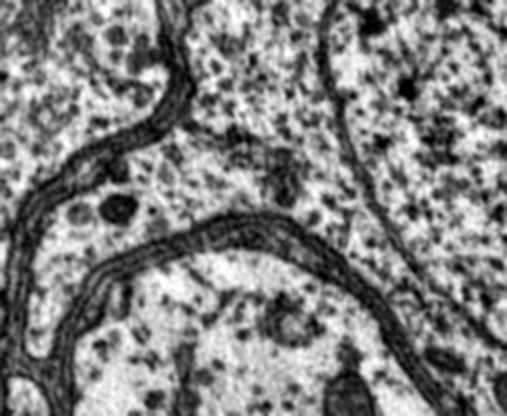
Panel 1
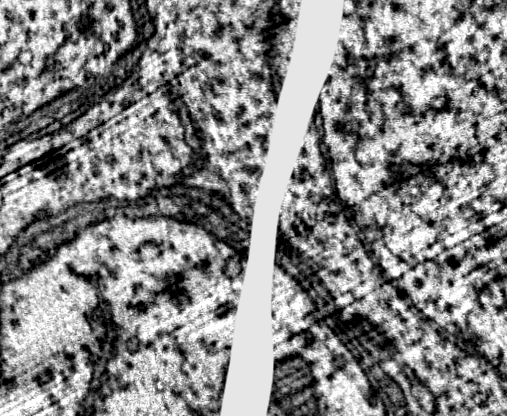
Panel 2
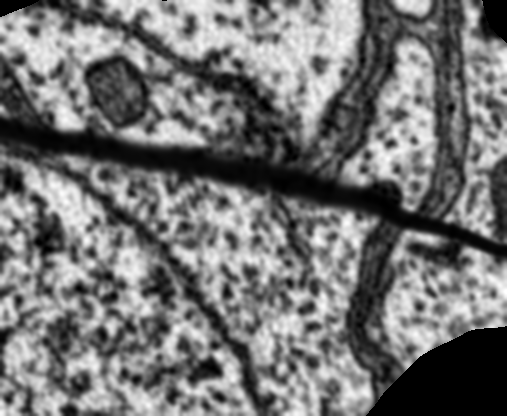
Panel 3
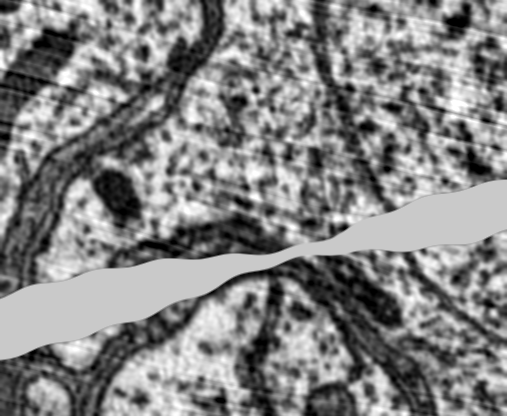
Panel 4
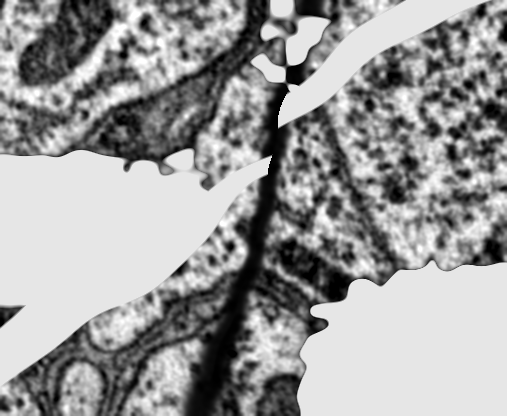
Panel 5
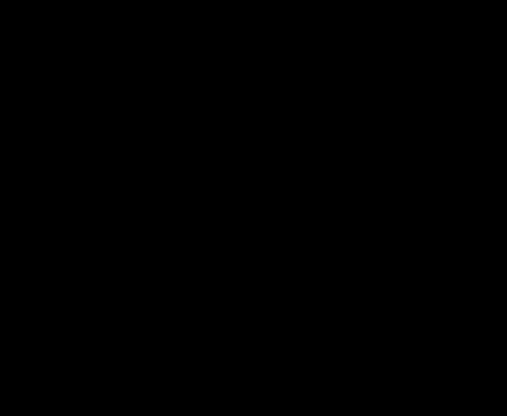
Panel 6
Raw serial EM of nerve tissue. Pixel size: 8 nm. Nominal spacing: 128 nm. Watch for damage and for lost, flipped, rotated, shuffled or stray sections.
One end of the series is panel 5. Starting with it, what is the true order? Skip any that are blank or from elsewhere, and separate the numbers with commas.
5, 4, 3, 2, 1

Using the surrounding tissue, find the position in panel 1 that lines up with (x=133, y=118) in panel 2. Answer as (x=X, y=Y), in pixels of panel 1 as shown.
(x=199, y=165)

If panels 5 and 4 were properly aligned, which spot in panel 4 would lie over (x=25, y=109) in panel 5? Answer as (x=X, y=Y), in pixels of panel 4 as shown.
(x=15, y=118)

